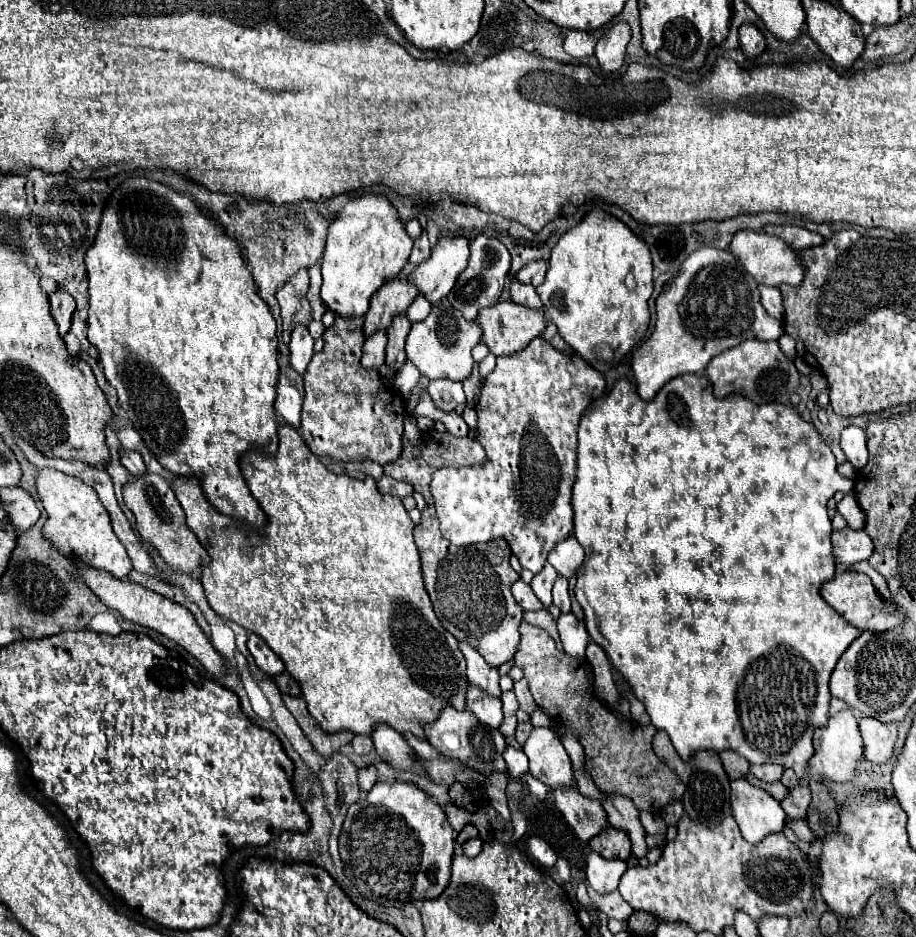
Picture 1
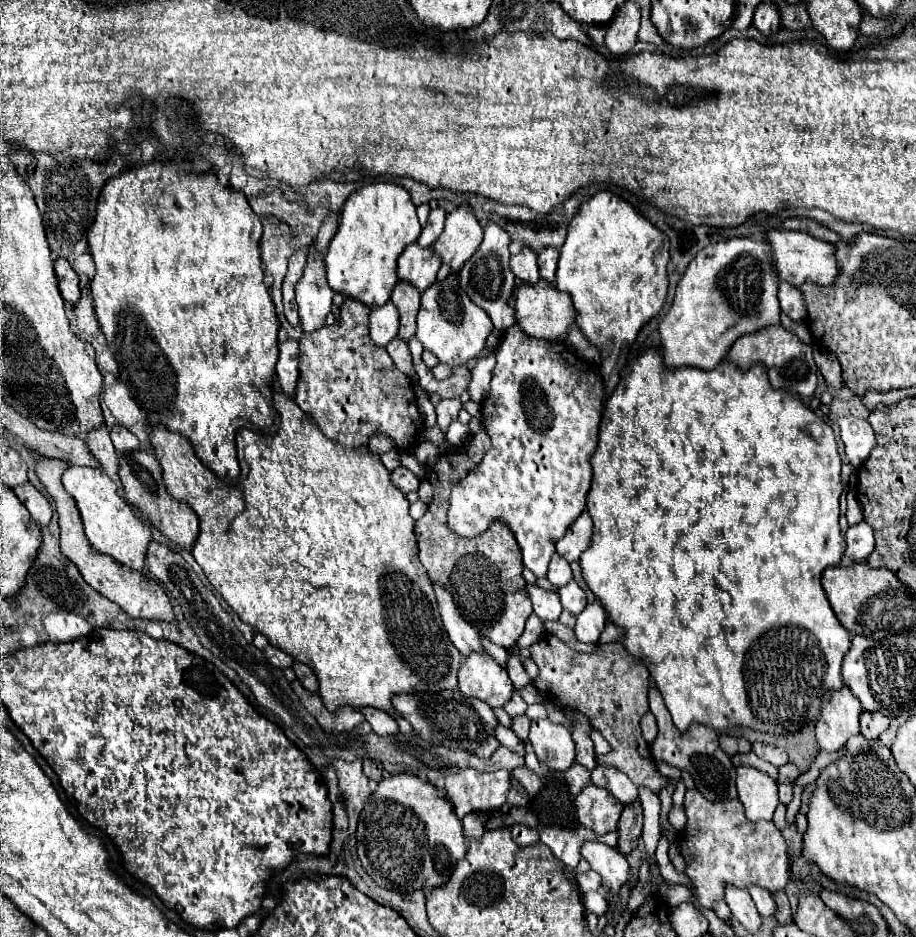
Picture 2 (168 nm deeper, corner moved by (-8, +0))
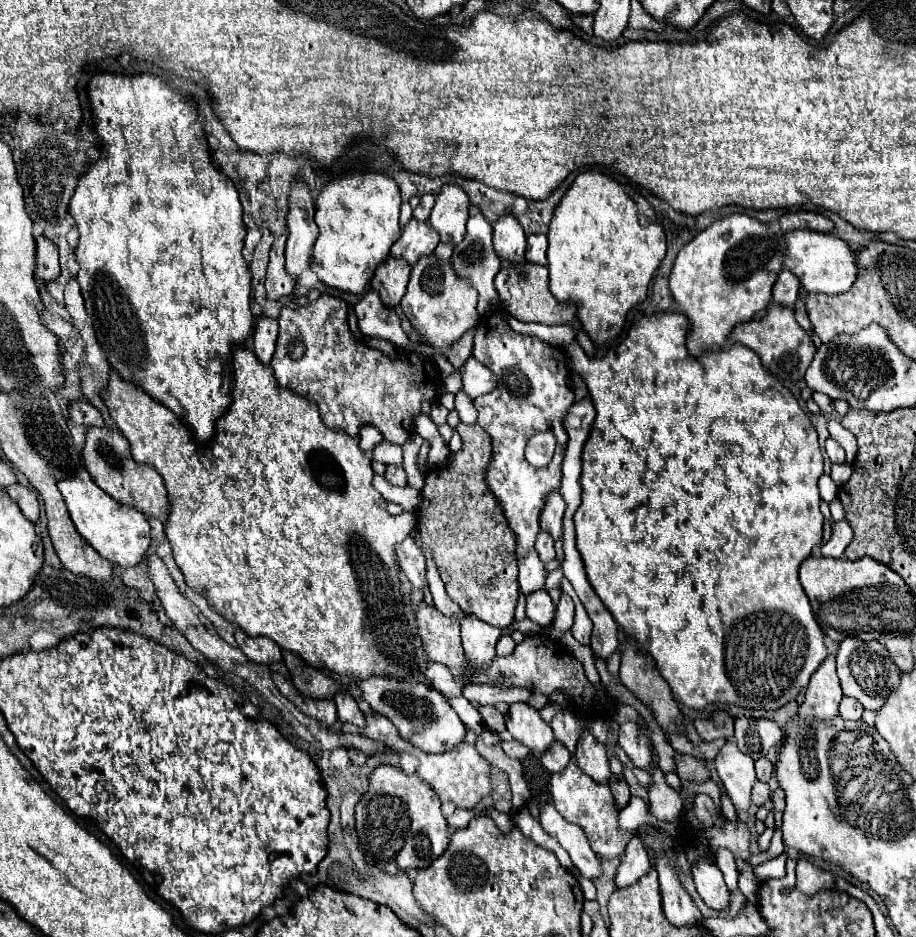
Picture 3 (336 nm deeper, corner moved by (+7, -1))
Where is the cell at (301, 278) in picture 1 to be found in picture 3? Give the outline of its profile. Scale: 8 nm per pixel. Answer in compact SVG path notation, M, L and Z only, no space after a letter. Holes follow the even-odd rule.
M286 235L276 239L270 251L270 263L266 273L266 299L280 301L282 297L288 297L294 291L294 283L288 279L284 271L284 247L286 247Z

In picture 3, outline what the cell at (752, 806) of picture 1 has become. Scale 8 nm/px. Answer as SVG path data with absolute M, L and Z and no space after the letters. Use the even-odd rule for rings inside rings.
M726 741L714 763L720 781L736 807L736 813L752 809L752 787L756 783L754 761L748 755L740 753L734 741Z

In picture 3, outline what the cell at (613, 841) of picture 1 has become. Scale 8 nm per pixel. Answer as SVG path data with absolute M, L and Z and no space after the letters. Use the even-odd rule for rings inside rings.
M612 775L612 779L610 779L610 789L612 789L612 797L614 797L616 809L622 811L622 809L628 805L628 801L630 801L630 791L628 791L626 781L624 781L624 779L616 779L616 777Z

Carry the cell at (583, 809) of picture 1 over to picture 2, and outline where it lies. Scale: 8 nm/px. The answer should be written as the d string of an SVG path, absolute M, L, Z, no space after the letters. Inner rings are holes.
M575 762L565 770L565 780L567 780L571 794L577 794L591 780L591 772L585 766L581 766L579 762Z

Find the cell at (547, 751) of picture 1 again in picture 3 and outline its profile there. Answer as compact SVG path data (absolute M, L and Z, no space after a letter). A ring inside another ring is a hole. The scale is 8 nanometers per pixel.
M528 703L510 705L510 713L506 715L506 729L516 741L526 745L536 755L544 755L556 741L550 725L544 723L540 713Z

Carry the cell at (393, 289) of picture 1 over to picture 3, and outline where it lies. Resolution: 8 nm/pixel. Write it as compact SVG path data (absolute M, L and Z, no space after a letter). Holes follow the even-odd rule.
M410 219L408 225L402 227L400 239L392 245L390 255L408 261L408 265L414 267L422 257L428 257L434 253L438 241L440 239L436 239L436 231L432 231L432 227Z

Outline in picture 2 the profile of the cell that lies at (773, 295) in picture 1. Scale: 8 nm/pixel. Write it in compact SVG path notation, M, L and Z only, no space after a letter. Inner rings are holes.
M781 282L779 284L779 302L781 302L781 310L793 322L801 322L807 318L807 306L805 306L803 294L797 286L789 286L789 282Z

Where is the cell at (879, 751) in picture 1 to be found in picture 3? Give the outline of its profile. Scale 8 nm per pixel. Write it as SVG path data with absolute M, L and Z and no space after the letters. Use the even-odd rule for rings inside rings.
M844 697L840 703L840 717L846 721L860 721L862 711L864 711L864 707L860 703L856 703L856 699Z

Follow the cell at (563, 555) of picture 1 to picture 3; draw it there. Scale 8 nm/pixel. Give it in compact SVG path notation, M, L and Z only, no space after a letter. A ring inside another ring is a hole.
M552 493L548 497L548 503L540 515L540 527L544 533L548 533L554 541L562 539L562 519L566 513L566 501L560 493Z

